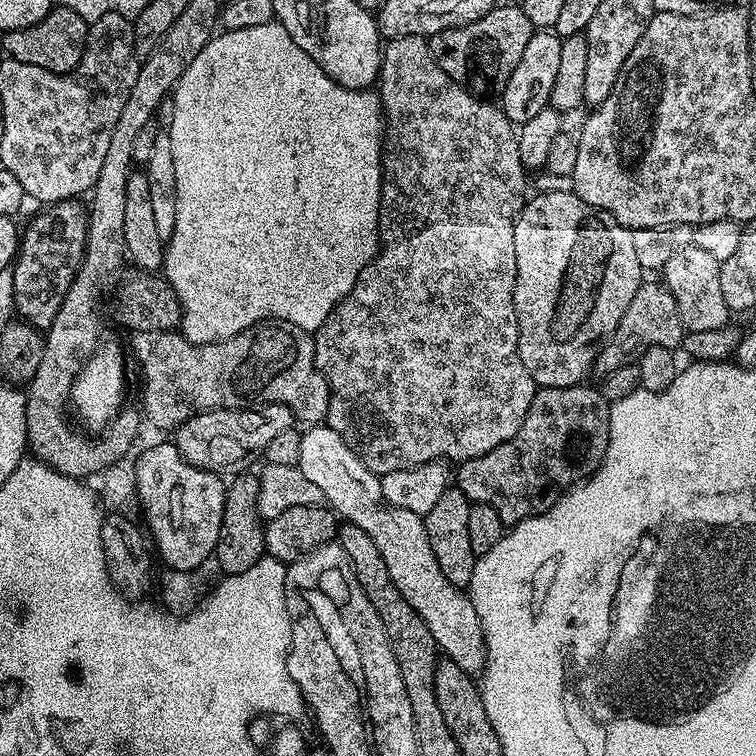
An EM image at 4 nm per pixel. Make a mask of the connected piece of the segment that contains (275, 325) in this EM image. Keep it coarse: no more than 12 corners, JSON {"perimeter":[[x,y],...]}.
{"perimeter":[[266,320],[195,344],[161,332],[144,356],[143,415],[284,404],[328,419],[306,330]]}

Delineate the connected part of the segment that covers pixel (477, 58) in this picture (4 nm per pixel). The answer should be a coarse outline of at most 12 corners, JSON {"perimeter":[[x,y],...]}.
{"perimeter":[[497,6],[434,34],[438,66],[496,98],[533,31],[523,7]]}

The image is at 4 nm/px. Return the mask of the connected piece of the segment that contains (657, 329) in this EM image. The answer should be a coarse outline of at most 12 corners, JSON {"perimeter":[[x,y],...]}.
{"perimeter":[[663,282],[641,283],[595,371],[635,364],[685,331]]}

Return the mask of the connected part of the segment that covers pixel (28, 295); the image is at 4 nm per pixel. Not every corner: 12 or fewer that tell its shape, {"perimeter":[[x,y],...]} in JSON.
{"perimeter":[[49,204],[11,274],[23,323],[47,330],[84,260],[88,209]]}

